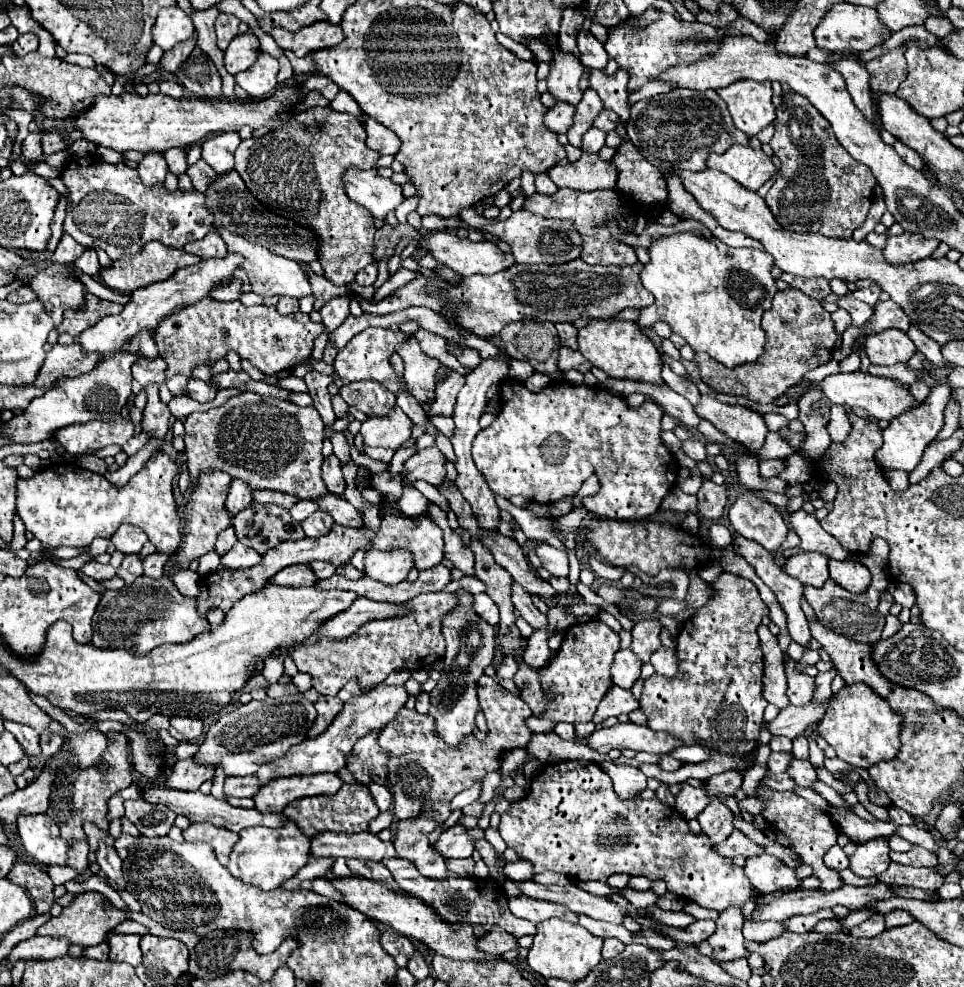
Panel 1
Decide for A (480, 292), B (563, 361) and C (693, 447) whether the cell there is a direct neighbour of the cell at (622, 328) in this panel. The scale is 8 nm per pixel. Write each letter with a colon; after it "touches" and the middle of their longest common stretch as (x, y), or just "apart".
A: touches (600, 318)
B: touches (585, 357)
C: apart

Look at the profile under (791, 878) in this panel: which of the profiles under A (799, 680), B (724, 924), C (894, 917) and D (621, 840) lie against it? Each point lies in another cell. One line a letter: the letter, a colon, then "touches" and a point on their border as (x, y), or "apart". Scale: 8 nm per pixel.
A: apart
B: apart
C: apart
D: touches (750, 882)

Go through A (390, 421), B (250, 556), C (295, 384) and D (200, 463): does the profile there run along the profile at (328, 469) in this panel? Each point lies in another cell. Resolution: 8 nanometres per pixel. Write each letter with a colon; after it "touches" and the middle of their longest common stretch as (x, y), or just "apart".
A: apart
B: apart
C: apart
D: touches (322, 478)

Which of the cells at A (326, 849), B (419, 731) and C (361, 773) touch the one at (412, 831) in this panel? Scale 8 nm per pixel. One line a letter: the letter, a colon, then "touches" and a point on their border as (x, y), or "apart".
A: touches (395, 849)
B: touches (423, 810)
C: apart

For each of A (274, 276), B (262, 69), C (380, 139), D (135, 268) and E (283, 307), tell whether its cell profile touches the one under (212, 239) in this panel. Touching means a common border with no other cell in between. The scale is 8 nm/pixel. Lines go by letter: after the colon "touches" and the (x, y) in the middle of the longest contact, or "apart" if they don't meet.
A: touches (222, 240)
B: apart
C: apart
D: touches (192, 253)
E: apart

